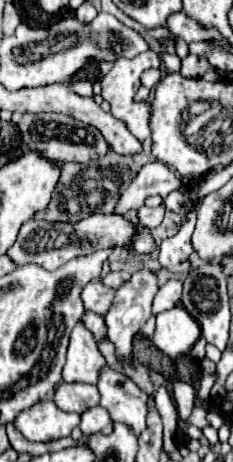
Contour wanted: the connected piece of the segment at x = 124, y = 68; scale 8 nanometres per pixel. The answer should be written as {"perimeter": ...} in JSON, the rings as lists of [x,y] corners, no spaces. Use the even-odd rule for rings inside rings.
{"perimeter":[[[147,50],[147,52],[139,54],[139,56],[133,58],[133,60],[119,58],[119,60],[113,64],[113,68],[109,70],[109,74],[105,74],[103,80],[101,80],[101,88],[103,88],[101,96],[103,96],[103,100],[107,100],[107,102],[111,104],[111,114],[113,114],[115,118],[123,120],[123,122],[127,124],[127,128],[131,130],[131,134],[137,136],[139,140],[145,140],[145,138],[151,136],[151,128],[149,128],[151,108],[149,108],[147,102],[135,102],[135,92],[137,92],[139,86],[141,86],[139,76],[141,76],[145,70],[149,70],[149,68],[159,68],[159,64],[161,64],[159,56],[157,56],[153,50]]]}

